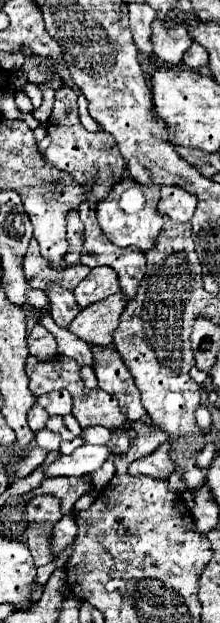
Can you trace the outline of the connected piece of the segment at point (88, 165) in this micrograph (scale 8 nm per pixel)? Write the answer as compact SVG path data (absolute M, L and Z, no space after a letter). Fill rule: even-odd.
M58 88L56 90L56 102L54 102L54 110L50 114L50 120L46 124L46 130L52 138L50 146L46 148L46 156L48 162L52 166L56 166L58 170L64 170L68 174L74 176L76 182L80 182L80 186L86 190L86 198L84 204L80 204L78 212L80 212L80 220L84 222L84 246L114 246L104 232L98 226L96 220L96 204L100 198L104 198L112 184L116 184L126 170L126 162L120 156L120 150L116 148L116 142L112 140L112 136L108 136L108 132L88 132L82 128L82 124L78 124L78 106L76 106L76 92L72 88ZM112 178L112 184L108 184Z

